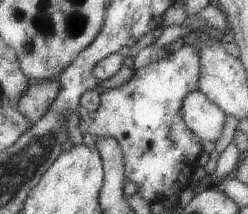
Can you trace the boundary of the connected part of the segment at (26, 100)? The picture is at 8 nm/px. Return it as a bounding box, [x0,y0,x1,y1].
[17,80,59,123]

